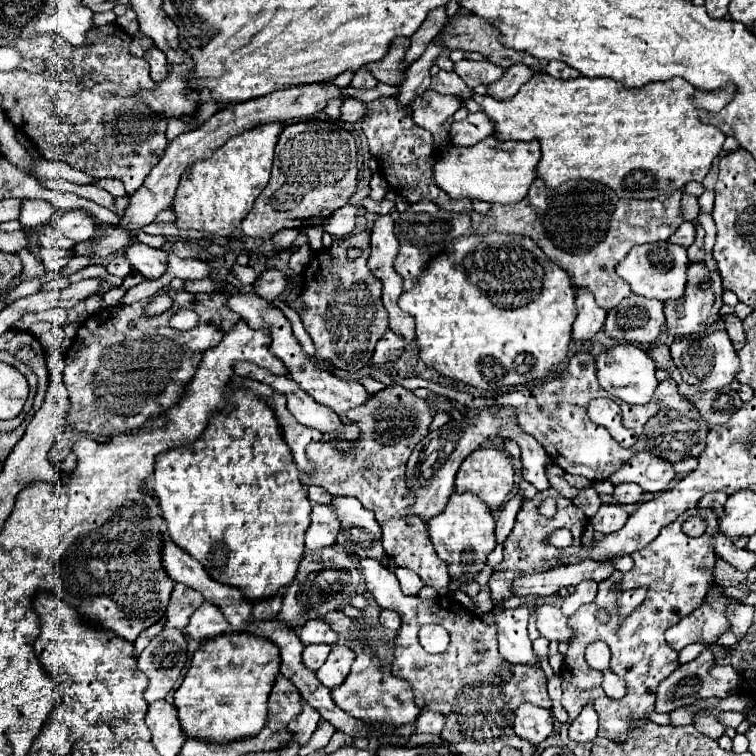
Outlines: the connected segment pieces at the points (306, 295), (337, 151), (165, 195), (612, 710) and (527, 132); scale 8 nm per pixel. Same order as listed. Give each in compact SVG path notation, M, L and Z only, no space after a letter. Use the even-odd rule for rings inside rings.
M364 230L360 234L350 236L348 240L334 242L332 248L320 250L312 256L306 266L306 284L304 292L296 302L290 302L300 314L300 320L310 334L316 350L314 356L318 360L332 362L336 368L346 372L358 372L370 364L376 342L388 332L388 314L380 302L382 284L366 266L370 254L370 232ZM346 248L360 248L360 256L356 260L348 260Z
M310 120L284 128L276 144L274 168L266 190L242 220L242 232L252 238L270 240L282 228L323 225L334 210L348 204L356 192L356 140L332 122Z
M306 84L306 86L294 86L294 88L288 88L288 90L278 90L274 94L266 94L266 96L260 96L260 98L254 98L254 100L248 100L248 102L240 102L240 104L228 104L226 108L218 110L210 120L206 120L202 126L198 126L196 130L190 130L190 132L184 132L180 134L178 138L174 138L164 156L160 158L160 162L152 168L152 172L148 174L146 182L142 184L140 190L134 192L134 196L130 196L130 206L126 208L126 216L122 218L122 224L120 226L110 226L106 228L104 236L98 238L98 240L90 240L90 242L82 242L82 244L76 244L74 252L76 256L84 254L86 250L92 252L92 264L104 260L106 256L110 256L112 252L118 252L118 250L124 250L130 242L130 230L140 230L144 228L146 224L150 224L158 212L166 210L172 200L174 200L174 192L178 188L178 182L180 182L180 176L182 172L194 164L196 160L202 160L202 158L210 158L214 154L214 150L222 148L226 144L226 140L230 140L232 136L236 134L242 134L246 130L252 130L254 126L260 126L260 124L266 124L266 122L284 122L284 120L308 120L310 116L316 116L324 110L326 102L330 98L344 98L342 96L342 90L334 84Z
M690 508L682 516L704 516L708 520L708 528L700 538L690 538L682 532L682 522L676 520L662 528L656 540L648 546L630 554L634 558L634 568L630 572L614 572L606 582L598 584L598 594L592 604L580 606L580 610L570 616L568 626L572 630L572 638L568 642L568 652L564 656L564 664L560 670L562 676L562 706L568 712L568 724L574 722L580 710L586 704L592 704L600 716L598 736L608 740L618 738L620 734L630 734L630 716L638 714L646 718L646 712L654 710L654 690L662 678L668 678L680 664L678 652L670 650L664 640L666 628L680 622L684 616L692 614L704 602L704 594L710 588L712 568L716 562L712 536L718 530L718 518L710 508ZM616 584L622 584L620 590L614 590ZM648 586L648 596L642 606L638 606L632 616L622 620L616 612L616 598L626 588ZM600 610L608 610L608 622L600 622L596 614ZM604 640L612 650L610 670L622 676L628 682L628 694L622 700L612 700L602 690L602 672L592 670L584 660L584 650L590 642Z
M534 74L514 98L498 102L490 96L476 94L480 104L496 122L496 138L504 140L540 140L542 158L538 164L538 176L548 188L560 186L566 180L596 180L610 186L618 198L642 198L652 200L660 194L672 194L684 190L688 182L702 182L708 174L712 160L720 154L726 134L716 126L700 122L698 112L720 112L734 98L734 84L726 84L720 90L698 90L684 78L672 78L666 82L646 84L642 88L626 88L612 78L588 78L556 80L548 74Z

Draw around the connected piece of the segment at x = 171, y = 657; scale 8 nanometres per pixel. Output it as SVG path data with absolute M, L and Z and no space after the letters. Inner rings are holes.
M164 628L150 640L144 652L138 656L138 668L148 676L148 688L144 698L148 704L162 700L174 688L182 668L186 664L186 638L180 630Z

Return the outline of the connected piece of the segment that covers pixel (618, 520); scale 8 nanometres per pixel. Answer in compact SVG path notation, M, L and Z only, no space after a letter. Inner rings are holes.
M602 504L596 516L592 518L592 526L602 534L612 534L623 528L628 517L629 514L620 504Z

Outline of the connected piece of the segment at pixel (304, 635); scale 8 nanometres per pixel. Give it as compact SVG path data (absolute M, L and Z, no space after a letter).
M310 620L300 628L300 640L304 646L310 644L336 644L338 634L322 620Z

